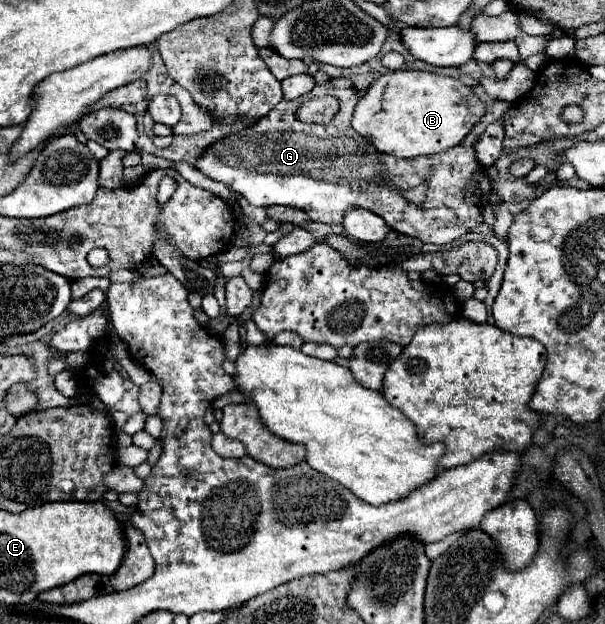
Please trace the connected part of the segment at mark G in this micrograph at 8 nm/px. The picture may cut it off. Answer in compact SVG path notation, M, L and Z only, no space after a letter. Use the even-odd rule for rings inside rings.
M347 77L329 79L323 85L315 85L313 93L309 93L303 99L297 99L297 101L283 99L265 119L247 127L247 133L239 131L235 135L229 135L229 137L217 141L215 145L211 145L205 151L205 155L201 155L201 159L197 161L197 169L203 175L207 175L215 181L221 181L229 189L241 193L251 205L257 205L257 207L271 207L271 205L297 207L297 209L303 209L313 221L327 223L327 225L341 223L343 215L349 209L363 207L363 209L369 209L369 211L381 215L391 229L395 229L403 235L417 237L423 243L447 245L447 243L463 237L467 231L475 231L483 223L479 201L467 189L467 183L471 181L471 177L483 169L473 147L457 145L453 149L447 149L445 153L435 153L433 157L417 157L417 159L395 159L385 153L377 155L377 151L371 147L371 143L365 137L357 135L357 131L353 131L353 127L351 127L351 117L353 117L357 101L359 101L359 93L353 87L351 79L347 79ZM313 95L337 95L339 97L341 109L331 123L307 125L307 123L301 123L295 119L297 105L303 103L303 99L311 99ZM423 181L427 183L427 199L425 199L425 207L417 207L417 205L409 203L401 195L401 191L413 189L413 187L421 185Z

